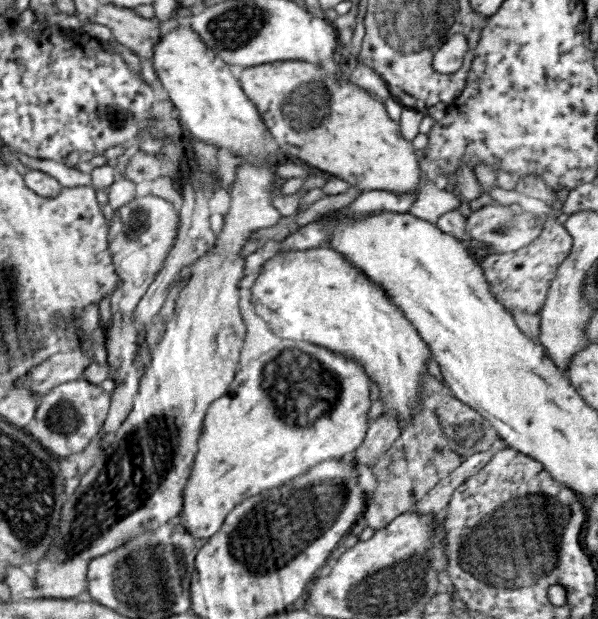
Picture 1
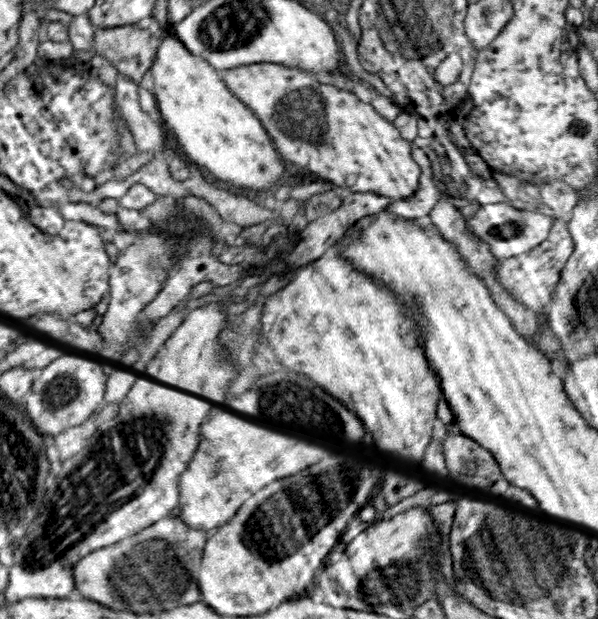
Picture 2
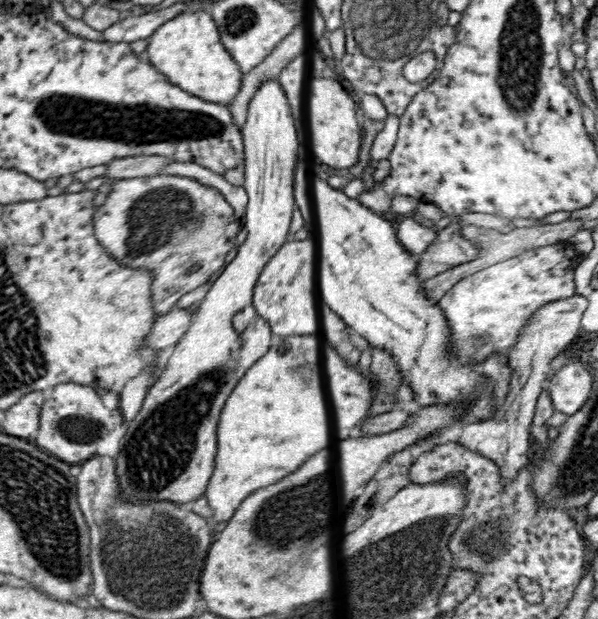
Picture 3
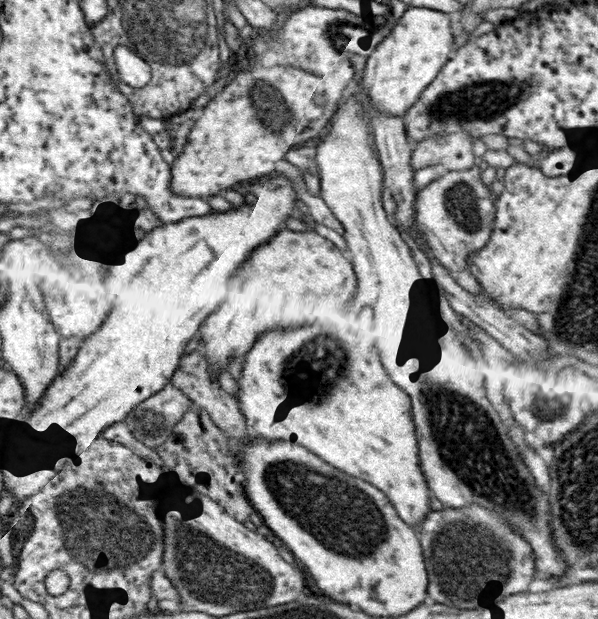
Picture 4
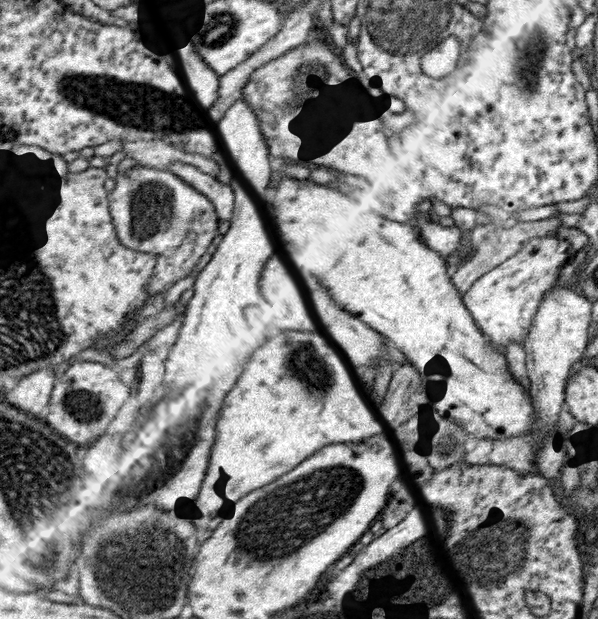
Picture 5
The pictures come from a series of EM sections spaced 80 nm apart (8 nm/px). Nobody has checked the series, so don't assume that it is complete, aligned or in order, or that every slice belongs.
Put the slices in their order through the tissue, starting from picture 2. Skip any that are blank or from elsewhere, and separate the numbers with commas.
2, 1, 4, 5, 3

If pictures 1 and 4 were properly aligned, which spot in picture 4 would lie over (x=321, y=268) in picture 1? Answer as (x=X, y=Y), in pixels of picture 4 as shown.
(x=277, y=253)

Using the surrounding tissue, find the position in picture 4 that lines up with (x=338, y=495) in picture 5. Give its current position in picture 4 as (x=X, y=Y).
(x=289, y=488)

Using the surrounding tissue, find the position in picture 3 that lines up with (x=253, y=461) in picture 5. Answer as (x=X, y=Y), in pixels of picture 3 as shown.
(x=254, y=465)

